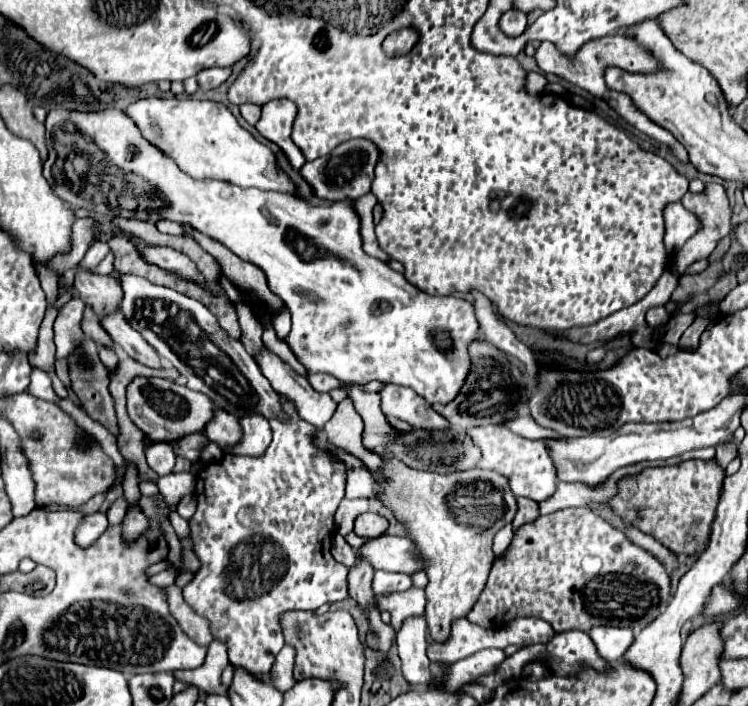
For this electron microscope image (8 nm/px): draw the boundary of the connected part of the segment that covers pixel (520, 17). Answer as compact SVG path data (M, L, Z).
M509 10L499 18L499 28L503 30L503 34L507 36L519 36L525 32L527 26L527 16L519 10Z

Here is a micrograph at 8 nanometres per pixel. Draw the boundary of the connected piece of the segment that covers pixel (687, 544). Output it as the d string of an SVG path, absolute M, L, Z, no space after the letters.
M685 460L673 466L645 468L639 474L623 476L617 482L617 494L609 506L625 522L651 534L675 554L697 558L709 542L711 522L719 504L719 492L725 480L725 468L713 460Z

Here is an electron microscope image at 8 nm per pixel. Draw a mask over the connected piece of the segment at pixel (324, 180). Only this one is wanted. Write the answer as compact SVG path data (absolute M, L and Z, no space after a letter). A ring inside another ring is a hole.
M367 138L347 140L347 142L339 144L331 154L321 156L315 162L307 162L301 168L301 174L313 186L315 194L321 198L327 198L331 202L345 200L345 198L355 200L355 198L359 198L371 190L377 160L379 160L379 150L371 140L367 140Z

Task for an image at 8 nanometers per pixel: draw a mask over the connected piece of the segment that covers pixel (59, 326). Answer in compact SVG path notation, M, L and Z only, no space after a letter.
M73 296L67 304L61 306L55 326L53 326L55 328L55 346L57 346L55 358L57 360L67 358L67 354L71 354L75 344L83 338L81 326L79 326L83 310L85 310L85 304L81 302L79 296Z

